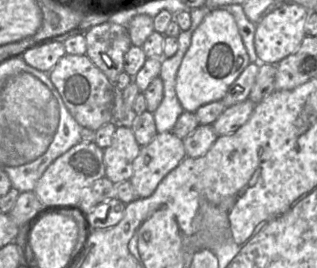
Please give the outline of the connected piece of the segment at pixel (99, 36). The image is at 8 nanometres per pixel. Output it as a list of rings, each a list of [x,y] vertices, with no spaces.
[[[106,22],[85,33],[86,55],[114,82],[124,71],[124,58],[132,46],[127,26]]]

